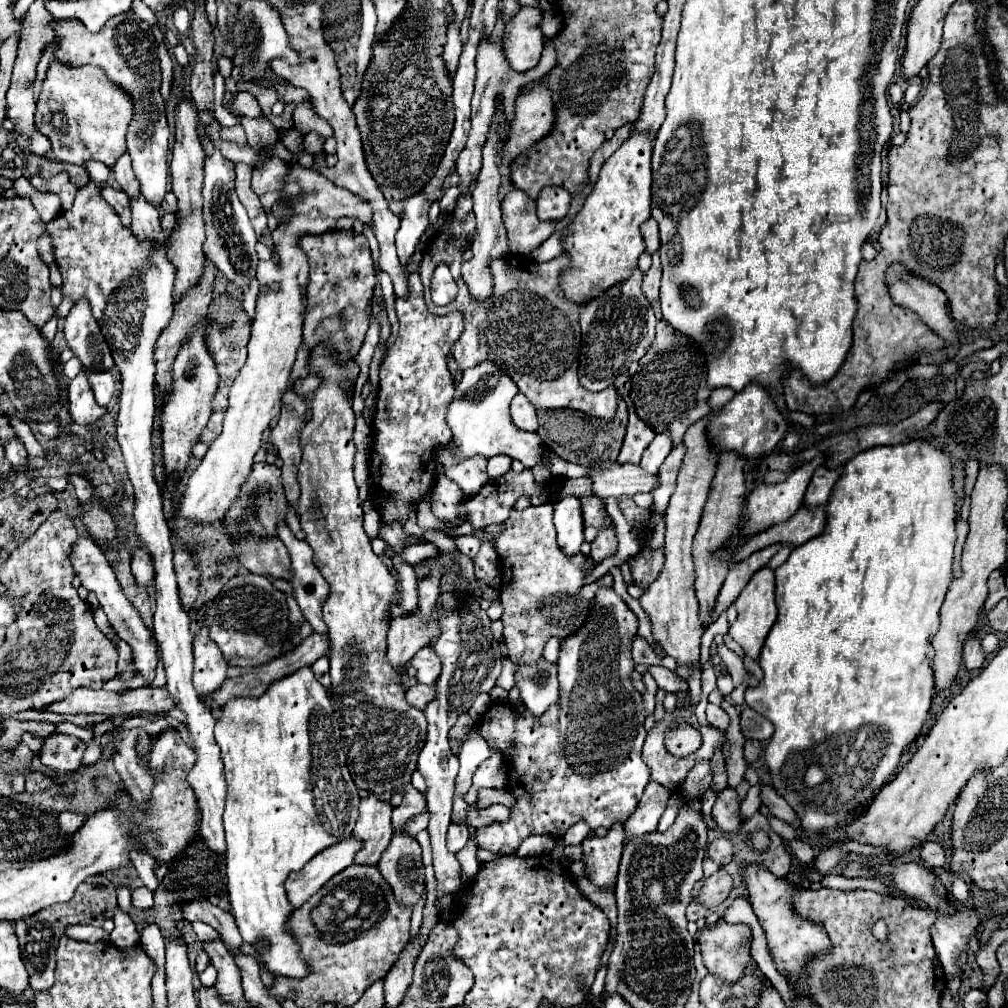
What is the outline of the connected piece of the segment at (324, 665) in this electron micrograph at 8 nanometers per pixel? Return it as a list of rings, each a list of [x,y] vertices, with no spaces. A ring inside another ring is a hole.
[[[325,655],[318,659],[315,663],[311,666],[313,673],[317,680],[323,684],[327,689],[331,686],[331,677],[329,674],[329,659]]]

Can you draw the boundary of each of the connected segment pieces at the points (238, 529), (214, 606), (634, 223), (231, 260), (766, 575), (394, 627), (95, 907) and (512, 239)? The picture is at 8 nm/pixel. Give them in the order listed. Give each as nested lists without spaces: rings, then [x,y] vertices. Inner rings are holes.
[[[253,464],[249,478],[241,488],[241,496],[233,502],[225,518],[221,520],[227,526],[229,536],[239,536],[245,532],[253,532],[257,536],[275,536],[277,520],[285,518],[285,494],[281,486],[281,470],[275,464]]]
[[[257,574],[233,576],[225,584],[225,588],[215,596],[215,600],[209,602],[205,626],[209,628],[209,638],[223,652],[227,664],[235,664],[241,668],[261,666],[281,654],[281,646],[269,648],[265,638],[269,634],[285,634],[291,628],[285,594],[273,588],[265,576]]]
[[[637,134],[605,162],[599,180],[589,192],[583,208],[571,222],[571,230],[563,240],[571,264],[565,268],[561,288],[573,302],[585,304],[605,292],[609,286],[631,276],[639,254],[645,250],[639,226],[651,218],[651,154],[653,134]]]
[[[215,120],[209,126],[209,136],[213,138],[215,152],[205,162],[205,184],[203,184],[203,222],[205,222],[205,258],[211,260],[217,270],[237,288],[247,288],[257,272],[257,254],[255,254],[255,230],[249,222],[245,208],[241,206],[235,186],[233,186],[233,162],[225,160],[219,152],[219,122]]]
[[[769,566],[757,570],[753,574],[753,578],[749,580],[749,584],[743,588],[743,592],[739,594],[739,598],[735,600],[735,606],[737,606],[737,620],[735,624],[731,624],[729,628],[729,636],[745,650],[745,654],[753,660],[759,658],[759,652],[761,652],[761,646],[765,642],[765,636],[767,632],[771,630],[771,626],[775,624],[775,618],[777,618],[777,606],[775,606],[775,574]]]
[[[417,610],[411,616],[393,618],[387,632],[387,662],[397,670],[407,666],[411,656],[425,648],[437,632],[437,624],[425,622]]]
[[[91,876],[77,888],[75,896],[69,902],[47,906],[45,910],[39,910],[37,914],[31,914],[29,918],[23,918],[23,920],[15,922],[15,932],[17,932],[17,938],[19,938],[21,956],[23,956],[27,972],[29,972],[29,984],[31,984],[33,992],[47,990],[49,986],[53,986],[55,948],[57,948],[57,942],[63,936],[65,928],[69,924],[101,926],[103,920],[111,918],[113,910],[117,908],[115,902],[117,902],[117,894],[115,894],[115,886],[111,884],[111,880],[105,878],[105,876]]]
[[[513,188],[503,198],[501,210],[509,236],[509,248],[513,254],[529,256],[535,248],[541,246],[543,240],[547,240],[553,234],[557,226],[557,222],[539,220],[533,210],[533,200],[517,188]]]

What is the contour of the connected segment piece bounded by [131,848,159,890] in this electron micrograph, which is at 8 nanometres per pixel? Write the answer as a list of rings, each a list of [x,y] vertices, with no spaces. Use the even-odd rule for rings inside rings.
[[[137,848],[133,850],[131,854],[131,862],[135,864],[137,868],[137,874],[139,878],[143,880],[143,884],[149,888],[149,890],[155,890],[157,888],[157,876],[155,876],[155,860],[149,858],[147,852],[139,852]]]

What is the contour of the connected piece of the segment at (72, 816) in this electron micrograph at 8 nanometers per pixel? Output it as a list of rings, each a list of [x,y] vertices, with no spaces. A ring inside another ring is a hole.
[[[63,812],[63,814],[59,814],[59,824],[61,824],[61,832],[75,832],[79,826],[81,826],[81,822],[85,820],[85,816],[83,814],[77,814],[77,812]]]

